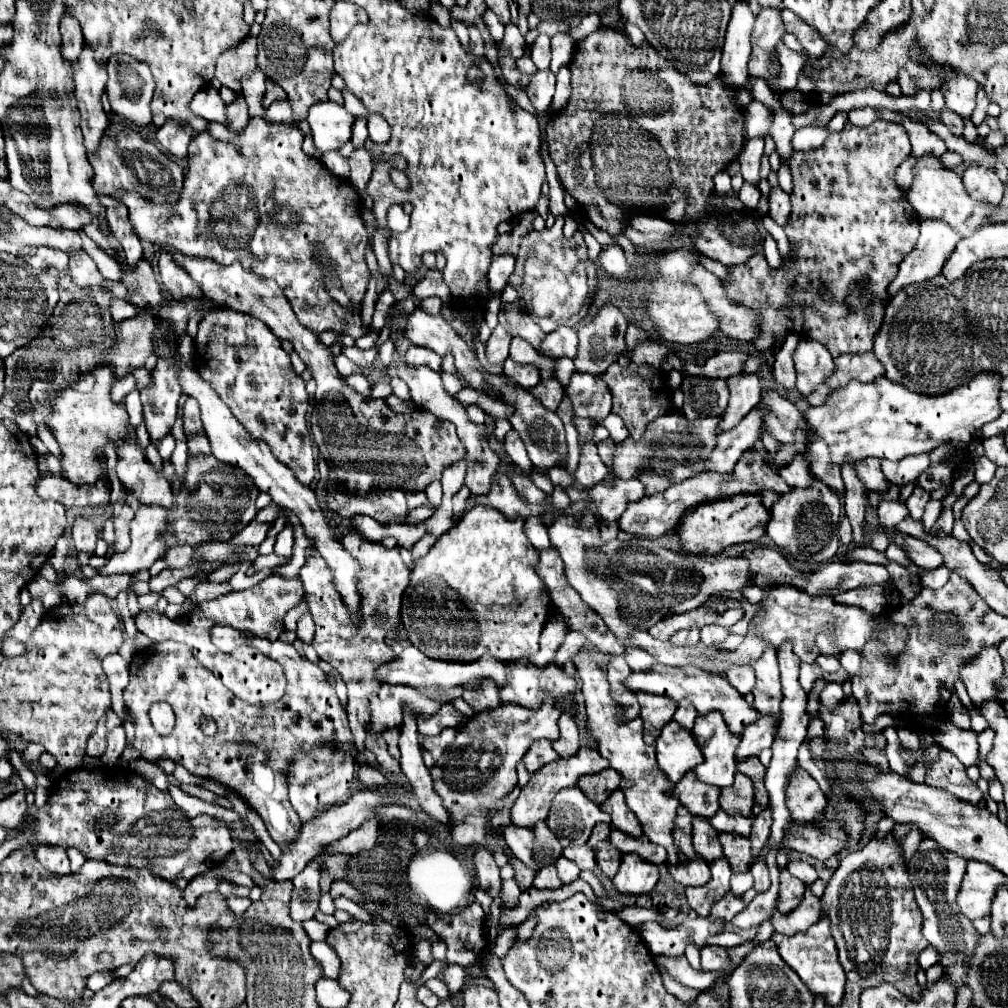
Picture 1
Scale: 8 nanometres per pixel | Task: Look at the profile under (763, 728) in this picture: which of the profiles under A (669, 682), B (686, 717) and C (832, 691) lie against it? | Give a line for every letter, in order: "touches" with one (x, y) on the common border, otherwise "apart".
A: touches (748, 724)
B: apart
C: apart

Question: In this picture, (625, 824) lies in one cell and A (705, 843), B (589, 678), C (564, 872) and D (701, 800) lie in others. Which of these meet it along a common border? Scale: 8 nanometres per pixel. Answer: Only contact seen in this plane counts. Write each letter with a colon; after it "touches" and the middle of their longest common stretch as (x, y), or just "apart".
A: apart
B: touches (631, 810)
C: apart
D: apart

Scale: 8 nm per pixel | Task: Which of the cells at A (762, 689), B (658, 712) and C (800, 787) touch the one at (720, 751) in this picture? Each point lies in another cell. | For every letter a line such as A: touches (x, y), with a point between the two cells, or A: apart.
A: apart
B: apart
C: apart

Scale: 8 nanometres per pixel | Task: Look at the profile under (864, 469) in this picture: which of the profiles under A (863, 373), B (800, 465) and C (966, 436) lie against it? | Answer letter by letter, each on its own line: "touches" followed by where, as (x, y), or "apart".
A: apart
B: apart
C: touches (868, 457)

